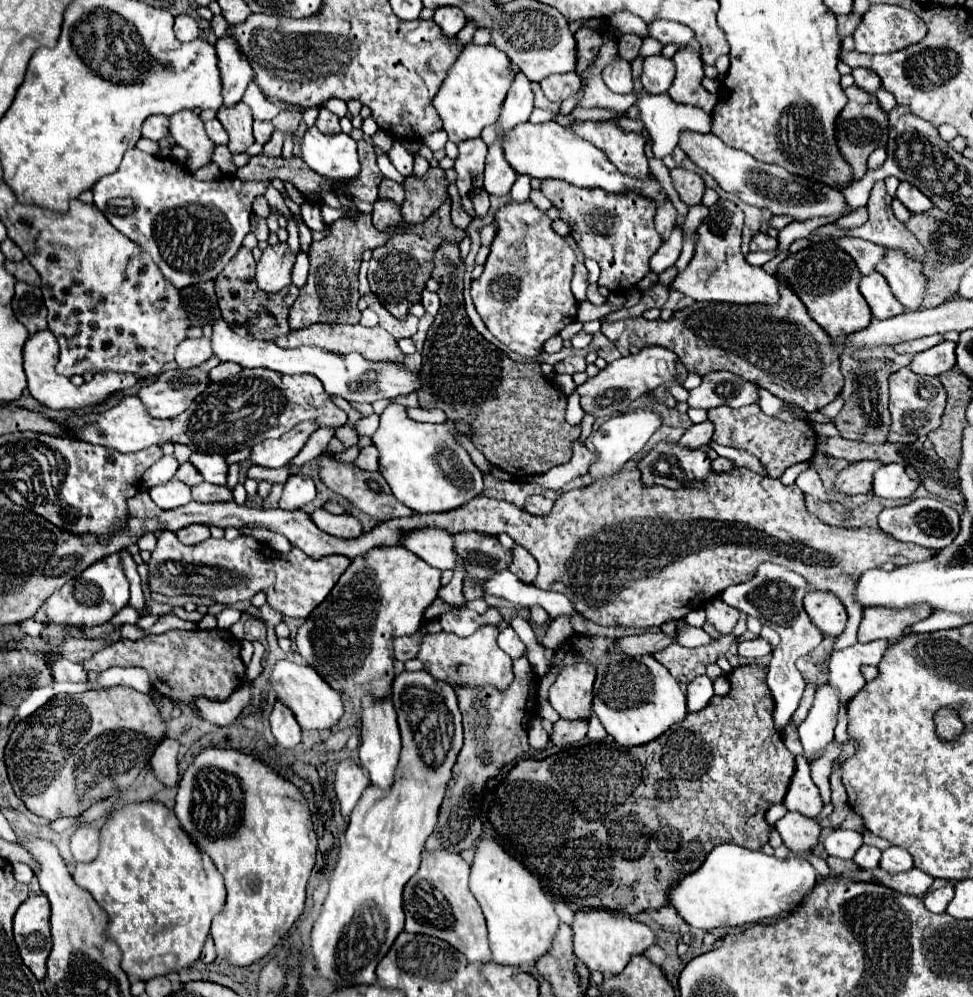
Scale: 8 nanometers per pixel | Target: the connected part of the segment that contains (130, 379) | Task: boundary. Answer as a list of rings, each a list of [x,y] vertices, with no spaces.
[[[41,330],[41,332],[27,338],[27,342],[23,346],[23,368],[25,368],[27,380],[29,380],[29,392],[37,402],[41,402],[49,408],[59,408],[59,410],[71,408],[73,410],[73,408],[85,408],[85,406],[101,404],[109,396],[109,392],[131,388],[137,382],[137,378],[133,374],[97,372],[87,386],[73,386],[67,376],[61,376],[55,372],[57,358],[59,358],[59,344],[57,344],[57,338],[53,338],[51,330]]]

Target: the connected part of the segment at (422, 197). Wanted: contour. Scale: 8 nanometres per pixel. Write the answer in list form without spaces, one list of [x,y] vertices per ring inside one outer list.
[[[429,168],[425,176],[407,176],[405,178],[405,200],[403,200],[403,218],[405,222],[423,222],[429,214],[441,206],[447,192],[445,172],[441,168]]]

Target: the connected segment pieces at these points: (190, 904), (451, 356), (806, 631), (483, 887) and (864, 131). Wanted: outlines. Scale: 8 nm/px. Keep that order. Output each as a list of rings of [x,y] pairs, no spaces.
[[[137,802],[119,808],[111,814],[107,824],[101,828],[99,856],[89,864],[77,864],[73,872],[75,882],[89,890],[95,902],[107,912],[109,926],[105,938],[115,942],[121,952],[121,968],[129,980],[151,980],[169,972],[179,972],[191,966],[209,936],[211,920],[225,906],[225,880],[205,852],[191,842],[181,830],[177,816],[159,802]]]
[[[441,242],[441,246],[435,250],[433,258],[433,274],[431,278],[439,282],[437,296],[441,298],[441,310],[435,316],[425,348],[421,352],[423,366],[419,372],[421,378],[421,390],[417,390],[419,406],[421,408],[439,408],[447,414],[447,420],[453,422],[465,422],[471,426],[471,442],[483,456],[489,460],[489,464],[505,470],[513,478],[527,478],[535,474],[545,474],[553,466],[561,466],[569,462],[571,458],[571,442],[579,438],[581,428],[571,426],[565,420],[565,408],[567,408],[567,396],[563,390],[559,390],[551,380],[547,380],[541,374],[541,366],[537,362],[525,364],[511,360],[503,350],[495,348],[491,342],[487,342],[469,322],[465,314],[463,304],[463,270],[465,264],[459,254],[457,242]]]
[[[765,562],[759,566],[755,578],[751,578],[749,582],[737,584],[737,586],[729,586],[729,590],[725,590],[721,594],[721,600],[725,598],[723,600],[725,604],[729,604],[729,596],[733,596],[733,608],[743,610],[745,614],[757,616],[757,620],[763,626],[777,630],[781,636],[781,644],[773,650],[773,660],[771,660],[769,672],[767,672],[767,686],[769,686],[771,696],[775,700],[773,720],[778,732],[782,732],[789,724],[789,718],[795,712],[795,708],[803,696],[803,690],[805,690],[805,680],[797,672],[795,660],[799,656],[811,652],[823,640],[823,634],[811,624],[809,616],[803,610],[805,592],[807,592],[805,578],[801,578],[799,574],[791,574],[789,570],[785,570],[777,564]]]
[[[495,840],[477,842],[469,886],[485,914],[489,948],[495,964],[515,968],[529,966],[549,950],[559,928],[559,916],[555,914],[553,902],[541,890],[539,880]]]
[[[857,86],[845,88],[845,94],[849,98],[849,102],[841,110],[841,114],[835,122],[835,140],[837,140],[841,156],[849,162],[849,166],[853,170],[853,182],[855,182],[855,180],[861,180],[863,174],[867,172],[869,154],[875,148],[887,144],[887,114],[879,108],[875,96],[869,96],[867,92],[859,90]]]

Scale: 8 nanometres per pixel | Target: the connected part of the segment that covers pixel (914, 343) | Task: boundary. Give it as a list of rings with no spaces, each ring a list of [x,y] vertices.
[[[937,334],[937,336],[927,336],[927,338],[921,338],[921,340],[909,340],[909,342],[901,342],[895,346],[895,352],[897,354],[917,354],[917,352],[923,352],[927,348],[933,348],[935,344],[943,342],[943,336]]]

